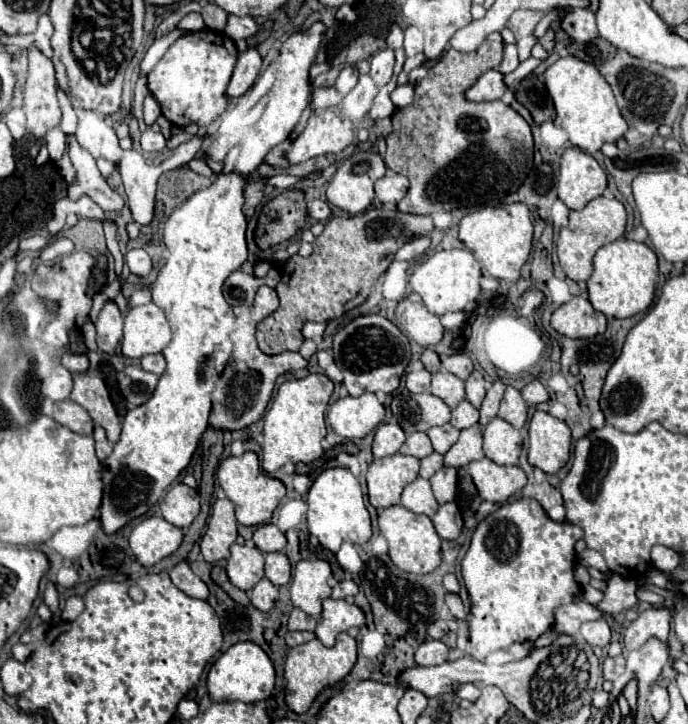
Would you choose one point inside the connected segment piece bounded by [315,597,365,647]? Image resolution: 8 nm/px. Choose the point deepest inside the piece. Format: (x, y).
(338, 615)

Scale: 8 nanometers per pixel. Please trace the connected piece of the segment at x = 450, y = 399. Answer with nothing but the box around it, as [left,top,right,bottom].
[431,371,465,409]

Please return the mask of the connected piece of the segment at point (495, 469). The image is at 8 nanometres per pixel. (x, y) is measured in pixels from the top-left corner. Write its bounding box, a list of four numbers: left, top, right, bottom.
[467,457,527,503]

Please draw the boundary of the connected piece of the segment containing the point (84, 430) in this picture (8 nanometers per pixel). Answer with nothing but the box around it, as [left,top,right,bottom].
[53,399,93,435]

